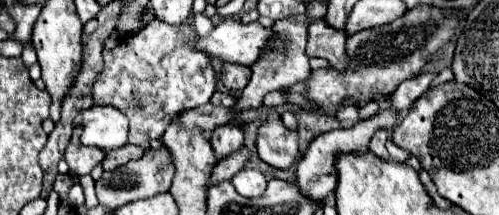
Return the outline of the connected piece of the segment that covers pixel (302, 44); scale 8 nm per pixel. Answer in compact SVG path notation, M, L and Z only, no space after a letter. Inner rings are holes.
M303 17L281 19L281 21L273 23L271 31L273 31L273 35L269 37L267 47L259 55L259 61L255 61L255 65L251 65L253 75L251 75L249 85L243 89L243 93L239 97L239 103L235 105L237 111L259 107L263 103L263 97L269 91L293 87L295 83L305 81L309 77L309 73L311 73L309 57L305 53L305 47L307 47L307 21Z

